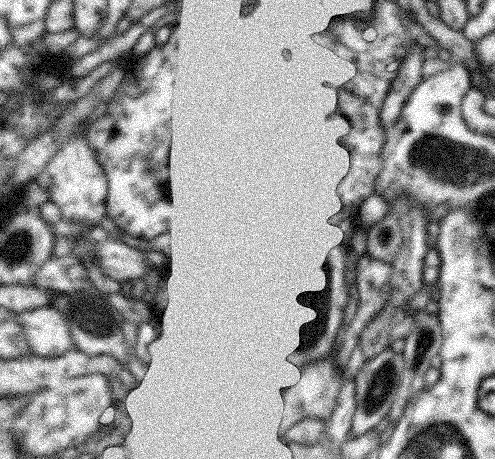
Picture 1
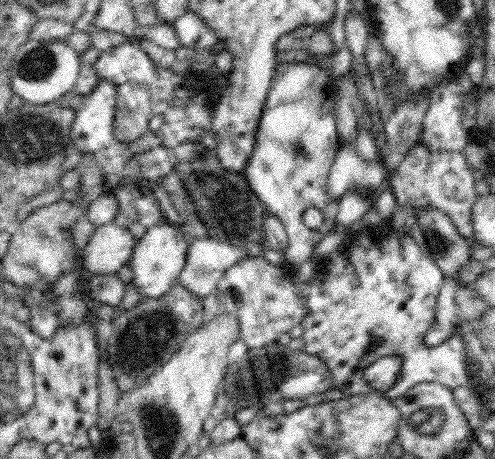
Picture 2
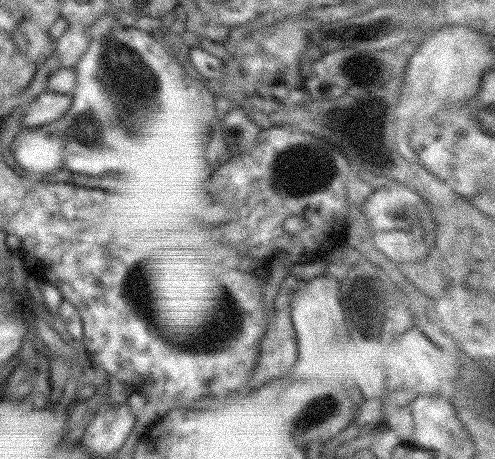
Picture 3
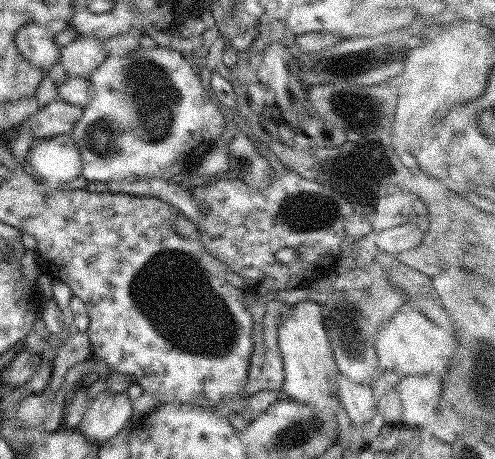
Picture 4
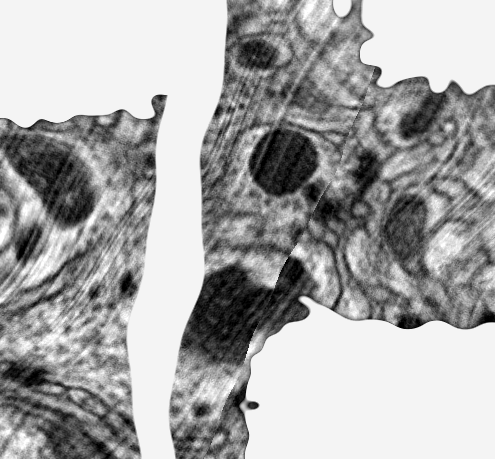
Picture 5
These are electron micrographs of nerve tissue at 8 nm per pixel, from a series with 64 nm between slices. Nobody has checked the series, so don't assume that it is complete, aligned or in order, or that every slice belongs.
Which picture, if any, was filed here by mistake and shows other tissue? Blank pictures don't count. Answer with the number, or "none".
2

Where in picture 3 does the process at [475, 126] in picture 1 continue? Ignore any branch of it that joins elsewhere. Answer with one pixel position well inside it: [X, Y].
[45, 109]

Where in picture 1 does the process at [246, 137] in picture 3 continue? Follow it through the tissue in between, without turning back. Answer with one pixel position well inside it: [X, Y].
[383, 242]

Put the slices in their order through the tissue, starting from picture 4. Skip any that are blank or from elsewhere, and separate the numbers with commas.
4, 3, 5, 1

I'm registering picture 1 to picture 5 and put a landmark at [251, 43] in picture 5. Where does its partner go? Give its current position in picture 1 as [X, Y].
[386, 399]

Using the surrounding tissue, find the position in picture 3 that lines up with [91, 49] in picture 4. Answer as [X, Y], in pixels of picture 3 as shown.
[78, 39]

